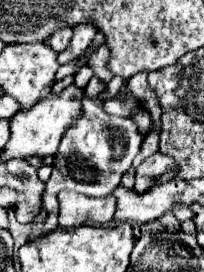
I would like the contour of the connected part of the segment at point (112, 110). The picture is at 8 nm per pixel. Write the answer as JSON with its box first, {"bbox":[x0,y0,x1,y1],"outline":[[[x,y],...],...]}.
{"bbox":[104,84,140,118],"outline":[[[126,84],[120,86],[118,94],[112,98],[112,100],[106,100],[104,102],[104,110],[107,114],[124,116],[124,118],[130,118],[140,106],[140,100],[128,90]]]}

